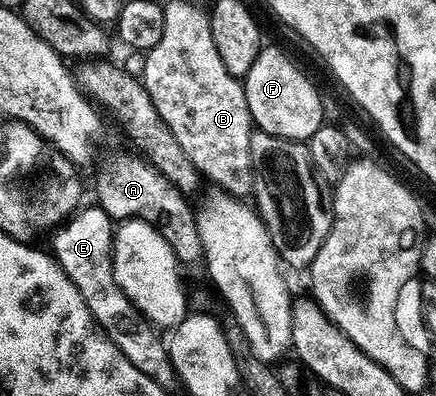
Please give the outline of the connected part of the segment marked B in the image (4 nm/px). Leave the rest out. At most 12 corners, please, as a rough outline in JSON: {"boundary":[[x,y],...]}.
{"boundary":[[165,41],[139,76],[206,182],[256,190],[244,84],[211,41]]}

